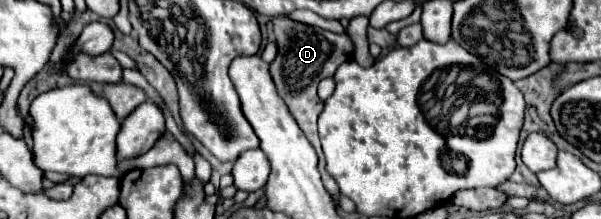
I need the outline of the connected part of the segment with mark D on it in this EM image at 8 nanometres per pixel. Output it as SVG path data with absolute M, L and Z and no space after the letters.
M280 16L280 18L274 18L274 34L276 34L276 44L278 44L278 56L276 60L270 64L270 74L272 74L272 80L276 84L276 90L280 94L280 98L286 102L290 114L296 118L296 122L300 124L302 132L306 134L306 138L312 142L312 146L316 148L318 152L318 158L320 158L320 164L318 164L318 170L322 174L322 182L324 186L330 190L332 198L336 200L336 194L338 194L338 186L334 182L334 178L328 174L326 170L326 162L324 162L324 154L320 150L320 140L318 140L318 128L316 128L316 120L322 112L322 100L318 98L316 94L316 86L322 78L328 78L328 76L334 76L336 68L346 62L346 60L352 60L352 54L354 54L354 44L352 40L346 36L346 34L334 34L334 32L328 32L328 30L322 30L322 28L314 28L314 26L306 26L306 24L300 24L300 22L294 22L286 16Z

